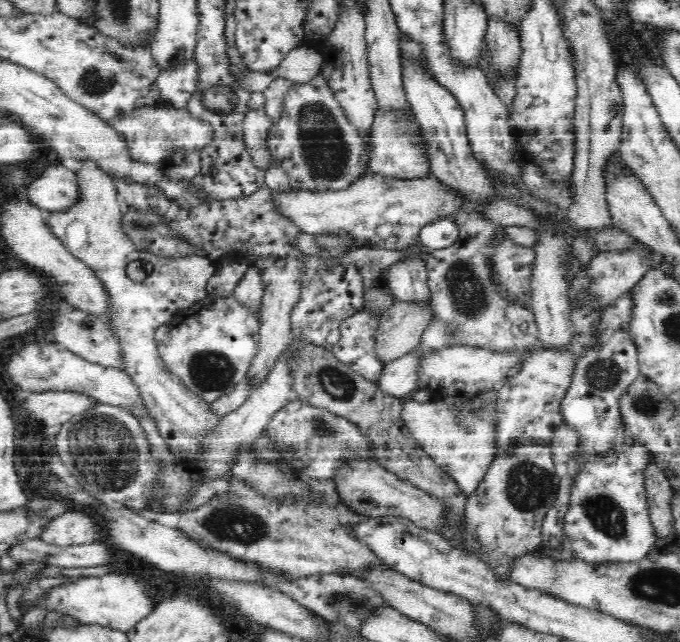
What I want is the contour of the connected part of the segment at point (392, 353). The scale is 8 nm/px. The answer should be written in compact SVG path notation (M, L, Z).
M396 302L389 313L379 318L380 322L374 332L374 356L382 364L393 362L405 354L415 351L421 343L423 332L433 319L429 307L422 309L422 305Z

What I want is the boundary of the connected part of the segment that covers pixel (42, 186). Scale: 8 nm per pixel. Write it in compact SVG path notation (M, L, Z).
M51 157L52 163L44 168L44 172L40 172L40 176L38 176L38 178L30 184L30 188L28 188L30 200L47 211L66 208L70 202L74 202L74 198L78 198L78 191L76 191L75 188L75 171L61 162L58 163L58 158L54 160L55 157Z

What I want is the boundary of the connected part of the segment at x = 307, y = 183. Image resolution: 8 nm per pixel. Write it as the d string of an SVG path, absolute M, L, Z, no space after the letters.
M322 76L293 88L286 100L285 113L269 138L269 146L273 147L273 154L294 179L292 189L336 190L359 178L362 137L358 137L346 120Z

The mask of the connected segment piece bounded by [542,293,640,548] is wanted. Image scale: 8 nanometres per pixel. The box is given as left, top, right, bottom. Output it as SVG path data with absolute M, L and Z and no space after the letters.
M624 293L617 298L605 312L604 321L601 322L601 328L603 328L601 332L601 345L589 353L586 353L585 357L578 362L578 370L574 372L573 384L570 386L567 396L561 404L563 423L575 429L579 437L579 442L575 444L577 446L576 450L574 450L574 453L570 456L570 460L566 462L566 474L559 480L557 498L554 502L554 506L547 511L546 517L544 517L542 531L544 539L543 546L563 548L562 543L567 543L566 534L563 530L564 517L568 511L572 487L576 484L576 479L580 474L580 470L589 462L602 460L606 456L606 453L614 450L616 438L618 438L620 434L628 433L626 421L622 416L622 397L624 397L624 394L628 394L628 390L631 390L630 386L632 386L638 376L640 376L636 345L630 341L628 333L624 331L626 330L628 314L630 314L630 297L627 296L627 293Z

